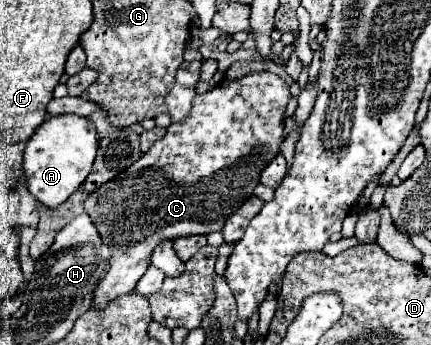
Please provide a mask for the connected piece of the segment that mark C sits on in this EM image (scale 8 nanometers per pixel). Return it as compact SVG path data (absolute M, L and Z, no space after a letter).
M258 72L238 80L224 78L206 94L196 94L192 112L186 120L182 120L182 124L170 124L166 136L158 140L140 160L136 160L130 168L88 196L84 210L94 220L104 244L112 248L110 270L94 290L92 304L96 310L104 310L110 300L134 292L136 282L142 278L150 264L152 250L162 240L176 240L180 236L210 234L222 230L228 216L252 196L252 190L260 182L260 172L280 152L278 148L282 144L284 132L282 120L288 100L290 86L276 74Z

